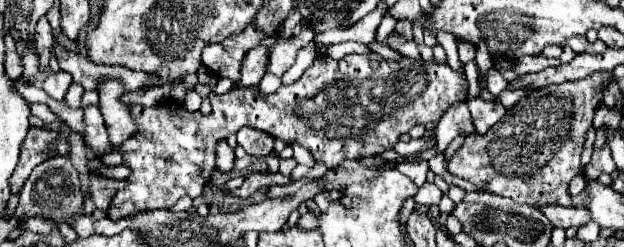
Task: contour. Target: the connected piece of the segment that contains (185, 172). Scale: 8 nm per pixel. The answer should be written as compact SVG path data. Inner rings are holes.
M347 54L341 60L329 56L317 58L295 84L281 86L273 94L263 96L255 86L213 94L213 112L209 116L189 112L183 104L173 100L153 108L131 106L137 132L119 148L109 144L105 120L97 104L85 108L83 124L89 152L103 156L117 150L125 166L131 168L125 188L115 192L107 210L111 220L119 220L141 210L171 208L185 194L197 198L215 170L217 142L229 134L237 134L243 126L265 130L289 144L299 142L317 162L323 162L327 168L337 168L343 160L359 160L391 150L403 132L409 132L415 124L425 126L437 122L453 102L465 98L467 80L447 64L411 58L385 60L379 54ZM275 130L279 130L279 134L275 134Z

